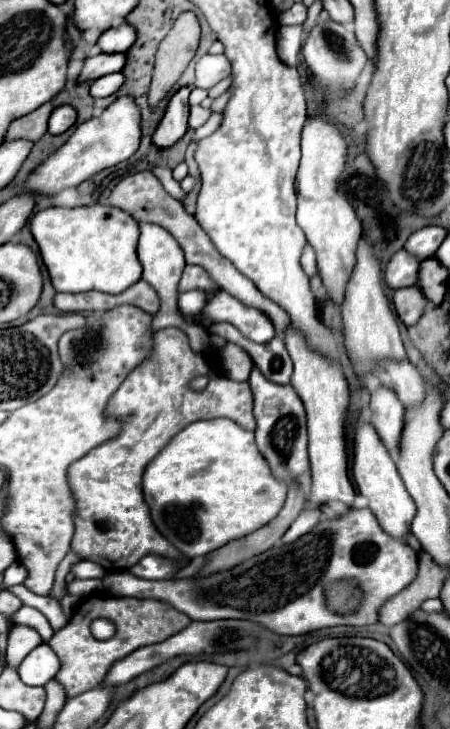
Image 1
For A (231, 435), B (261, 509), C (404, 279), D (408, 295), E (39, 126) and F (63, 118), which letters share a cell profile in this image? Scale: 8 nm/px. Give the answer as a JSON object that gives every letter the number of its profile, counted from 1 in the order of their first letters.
{"A":1,"B":1,"C":2,"D":3,"E":4,"F":5}

